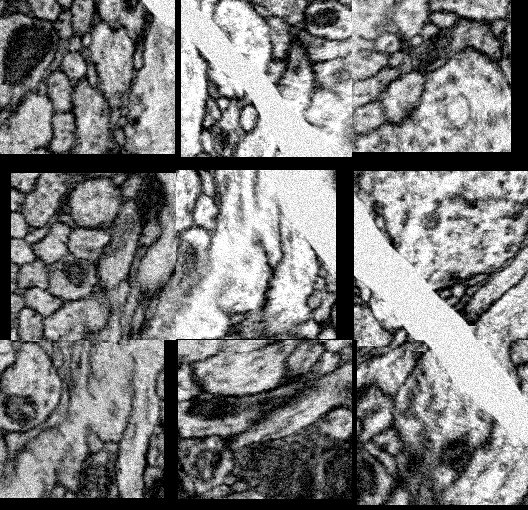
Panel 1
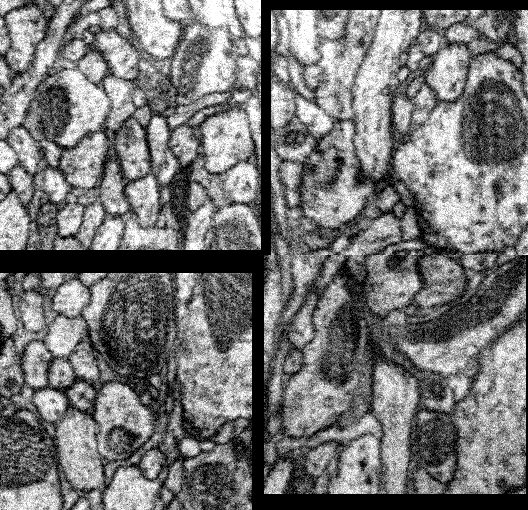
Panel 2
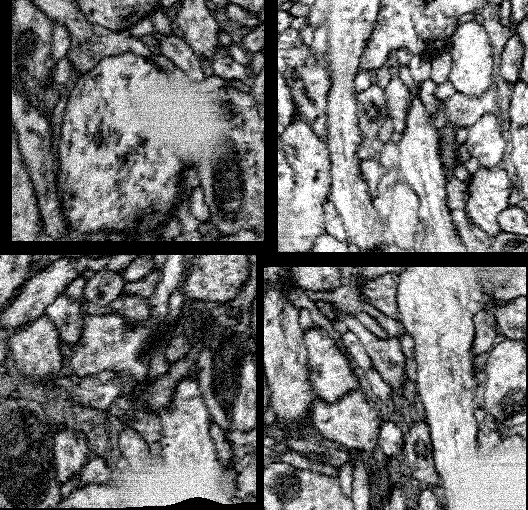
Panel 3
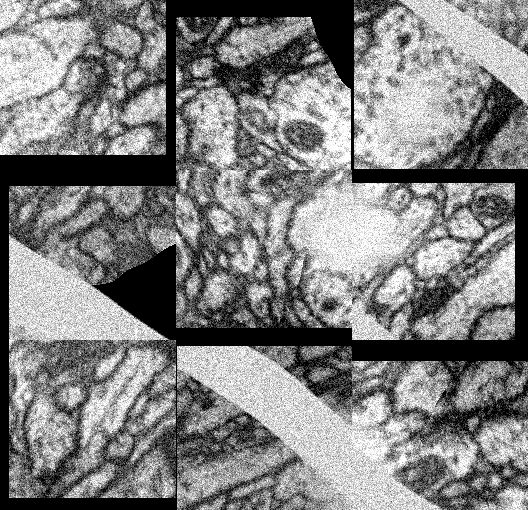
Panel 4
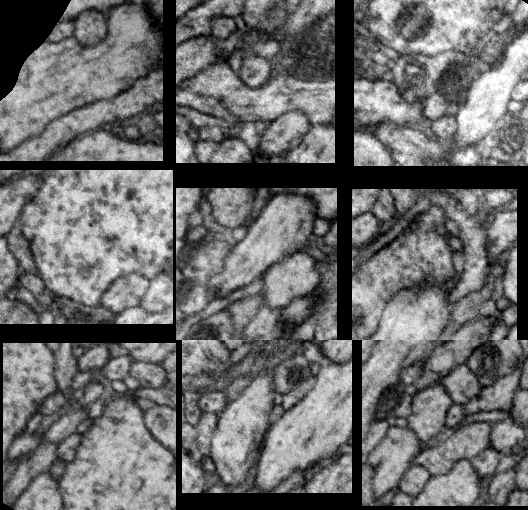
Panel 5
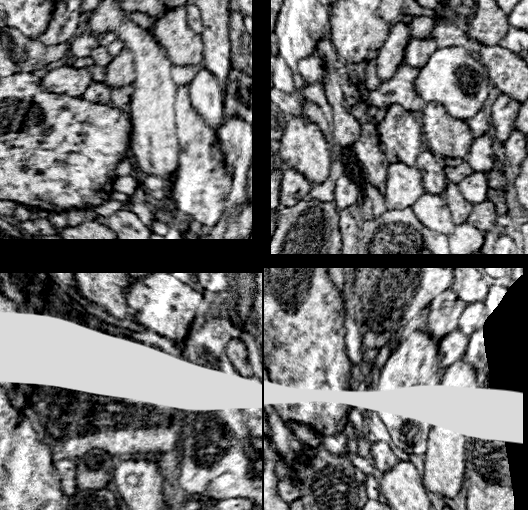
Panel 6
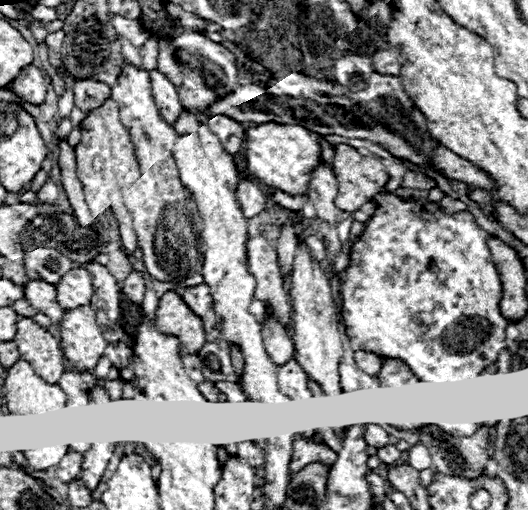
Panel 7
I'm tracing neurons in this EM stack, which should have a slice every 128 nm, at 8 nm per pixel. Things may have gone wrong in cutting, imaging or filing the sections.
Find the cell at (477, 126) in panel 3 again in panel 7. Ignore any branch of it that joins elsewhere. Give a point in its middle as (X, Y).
(95, 461)

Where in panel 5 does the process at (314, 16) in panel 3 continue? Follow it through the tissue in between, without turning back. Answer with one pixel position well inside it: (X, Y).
(236, 387)

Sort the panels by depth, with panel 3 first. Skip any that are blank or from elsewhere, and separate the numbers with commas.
3, 4, 5, 1, 7, 6, 2

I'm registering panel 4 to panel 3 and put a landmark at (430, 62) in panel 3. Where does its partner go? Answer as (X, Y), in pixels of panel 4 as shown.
(182, 406)

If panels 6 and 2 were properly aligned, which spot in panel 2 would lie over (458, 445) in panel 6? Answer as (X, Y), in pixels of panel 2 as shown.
(60, 448)

